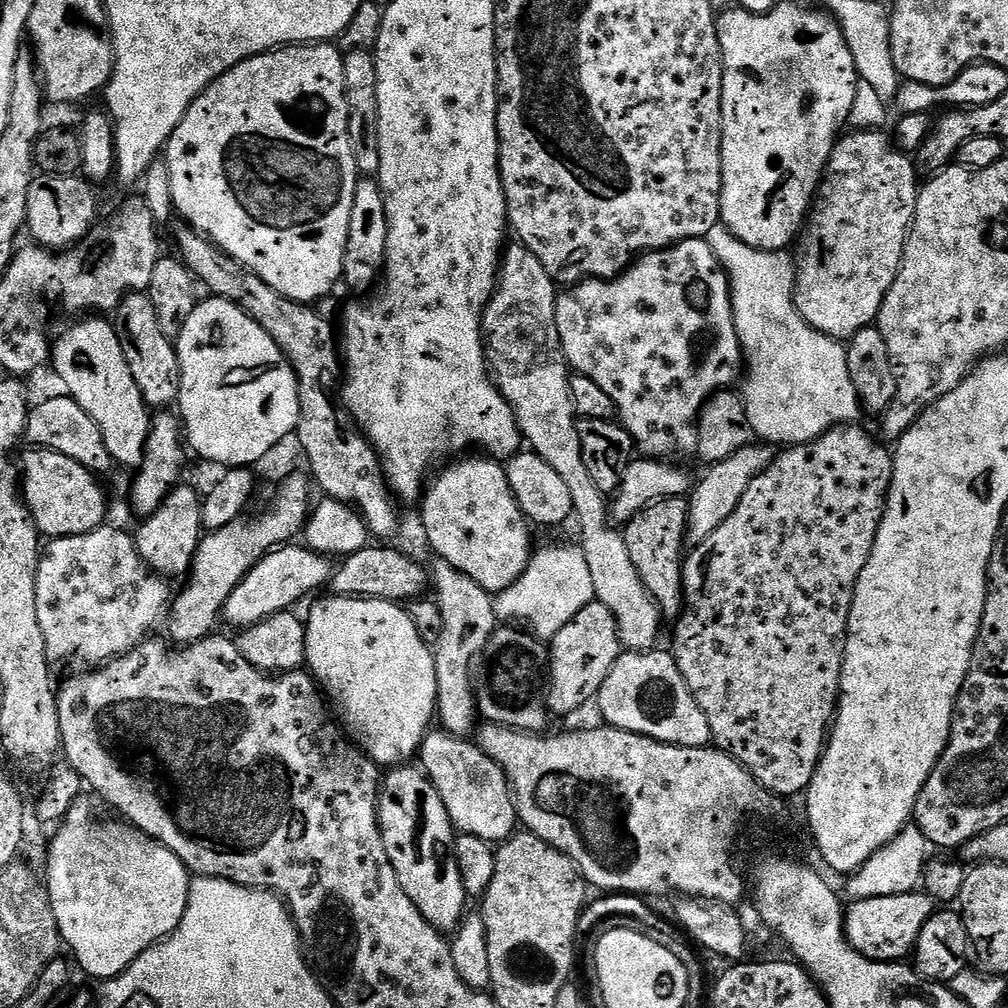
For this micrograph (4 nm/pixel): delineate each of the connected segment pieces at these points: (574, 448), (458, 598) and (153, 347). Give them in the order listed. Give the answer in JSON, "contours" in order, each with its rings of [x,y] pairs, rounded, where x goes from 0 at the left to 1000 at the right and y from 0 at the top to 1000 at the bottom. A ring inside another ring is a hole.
{"contours":[[[[536,359],[524,370],[512,372],[512,377],[500,377],[500,381],[495,384],[496,390],[502,399],[506,399],[523,443],[537,452],[542,462],[548,463],[565,485],[569,516],[575,519],[573,542],[581,550],[591,594],[605,604],[605,609],[609,609],[616,640],[628,647],[644,646],[655,627],[657,612],[637,573],[633,573],[629,558],[625,558],[625,546],[621,546],[618,531],[612,525],[611,528],[607,525],[609,520],[605,515],[605,500],[601,489],[593,486],[589,474],[585,474],[585,466],[581,466],[581,454],[577,454],[577,438],[571,426],[571,404],[565,391],[564,366],[559,360],[542,360]]],[[[433,554],[427,560],[427,583],[433,590],[431,596],[438,606],[438,627],[433,633],[433,676],[435,677],[435,714],[439,725],[450,730],[463,731],[468,721],[473,721],[474,703],[470,686],[470,660],[477,650],[478,641],[492,628],[492,597],[489,588],[483,587],[470,573],[462,573],[458,565],[450,565],[446,558]]],[[[146,293],[124,294],[114,308],[113,324],[121,351],[125,351],[129,371],[133,371],[133,379],[137,379],[137,387],[148,406],[163,407],[174,402],[179,392],[179,360],[175,354],[175,342],[161,331],[161,327],[157,327],[157,312],[153,312],[153,304]]]]}

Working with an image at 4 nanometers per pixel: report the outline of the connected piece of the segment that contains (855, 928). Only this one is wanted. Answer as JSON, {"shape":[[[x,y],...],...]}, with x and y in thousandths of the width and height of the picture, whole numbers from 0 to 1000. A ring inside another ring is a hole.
{"shape":[[[916,883],[846,893],[837,906],[837,925],[851,946],[874,954],[897,954],[908,945],[911,927],[915,927],[915,919],[923,915],[926,904],[927,895]]]}

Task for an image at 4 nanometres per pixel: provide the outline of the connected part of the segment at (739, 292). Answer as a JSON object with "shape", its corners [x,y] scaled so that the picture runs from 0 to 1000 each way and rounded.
{"shape":[[[717,221],[710,222],[700,237],[704,248],[708,248],[708,256],[712,256],[718,271],[722,273],[728,323],[732,327],[734,348],[738,351],[737,364],[740,366],[736,392],[747,434],[763,442],[802,440],[832,421],[852,418],[855,406],[847,379],[843,379],[840,344],[834,338],[808,327],[790,307],[789,257],[781,249],[761,250],[740,244],[740,240],[732,237]]]}

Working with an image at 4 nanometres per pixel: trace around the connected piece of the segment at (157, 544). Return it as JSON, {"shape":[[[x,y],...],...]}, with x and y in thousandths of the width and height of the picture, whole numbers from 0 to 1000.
{"shape":[[[183,483],[172,484],[170,490],[161,498],[161,502],[157,502],[153,510],[142,513],[140,520],[143,521],[133,528],[137,550],[152,567],[164,573],[186,572],[202,528],[198,505],[199,489]]]}

